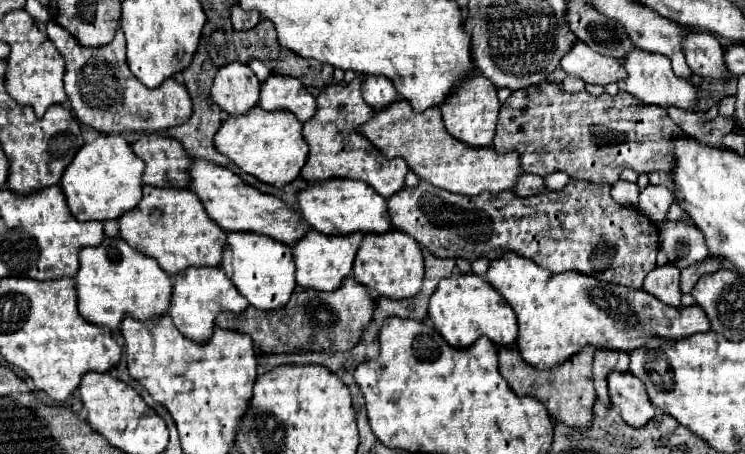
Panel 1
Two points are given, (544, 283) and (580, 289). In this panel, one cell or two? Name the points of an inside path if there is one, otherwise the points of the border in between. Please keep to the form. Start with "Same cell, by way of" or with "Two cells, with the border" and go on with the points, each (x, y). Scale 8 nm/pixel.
Same cell, by way of (538, 288), (557, 294)

